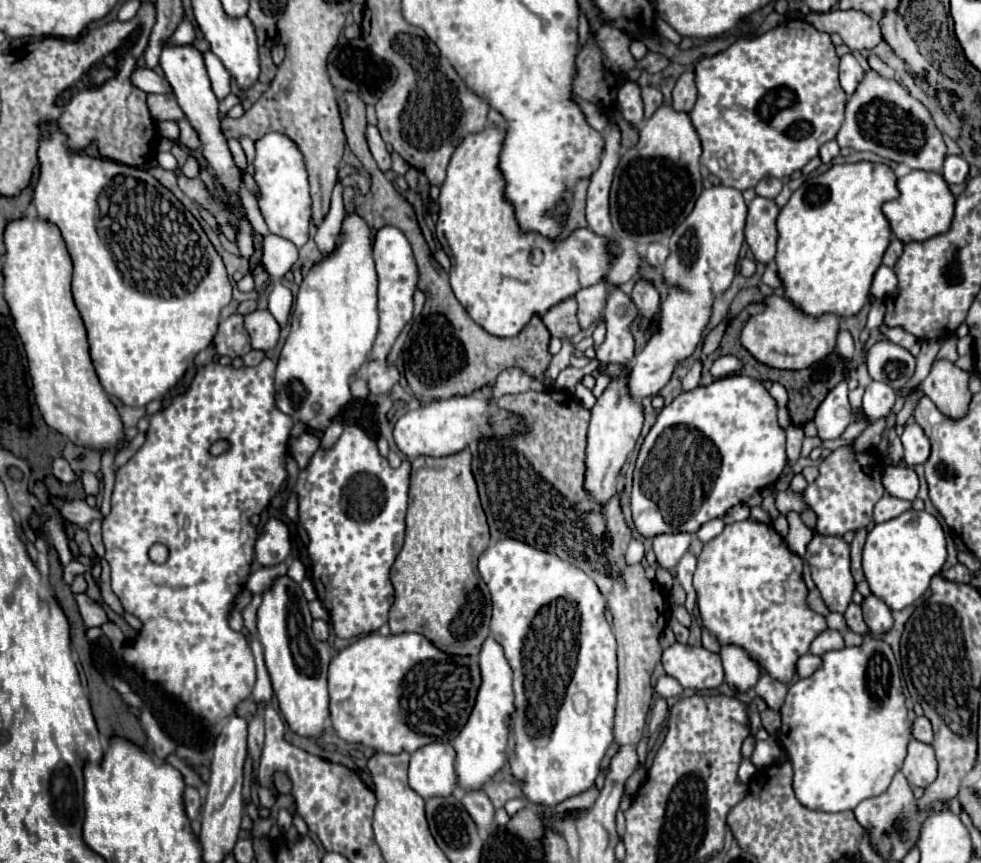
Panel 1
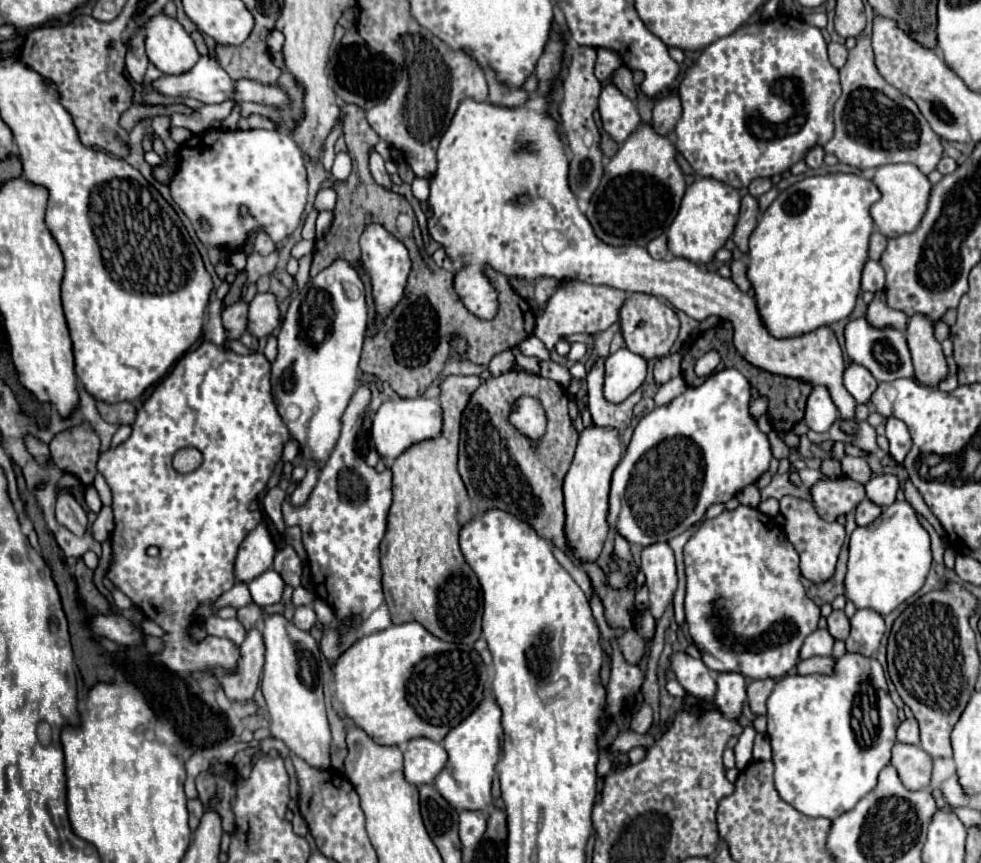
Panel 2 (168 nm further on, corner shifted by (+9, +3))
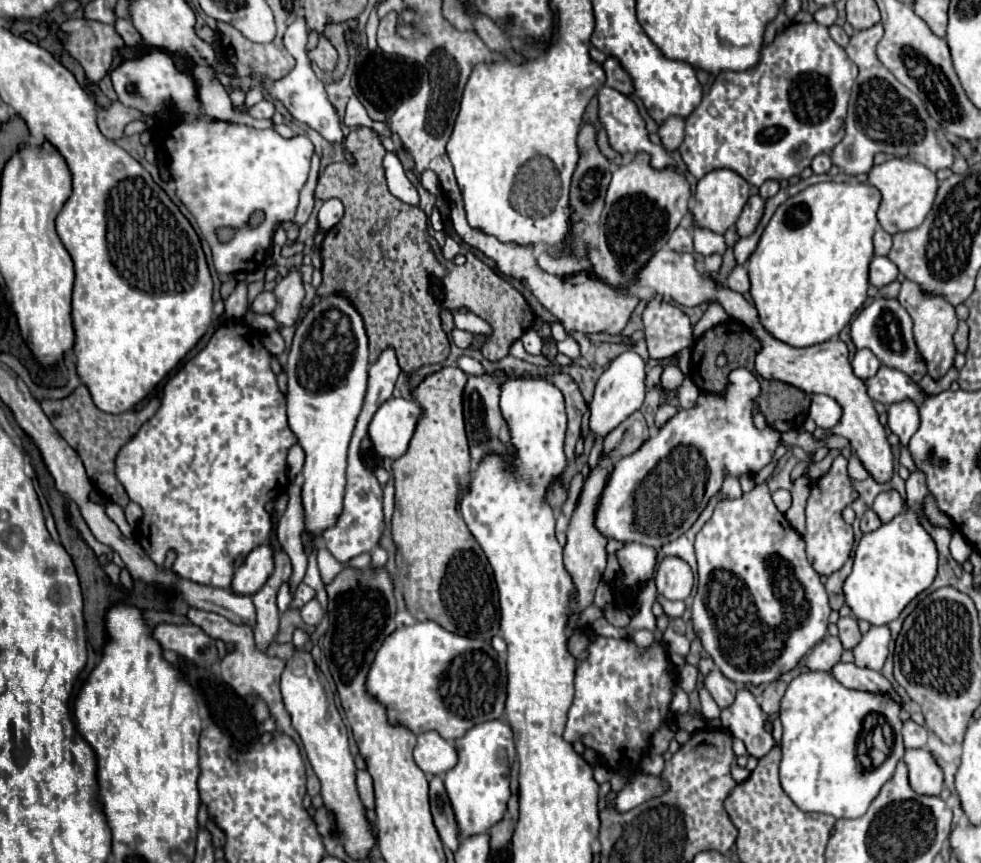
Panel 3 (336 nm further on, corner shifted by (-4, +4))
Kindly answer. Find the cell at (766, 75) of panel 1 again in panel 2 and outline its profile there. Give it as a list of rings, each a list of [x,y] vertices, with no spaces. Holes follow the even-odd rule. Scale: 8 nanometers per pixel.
[[[779,15],[771,21],[761,21],[755,25],[743,25],[735,33],[721,37],[715,43],[711,43],[709,47],[705,47],[703,53],[699,55],[699,59],[685,71],[685,75],[679,83],[679,95],[681,95],[681,103],[683,103],[683,115],[675,127],[679,153],[689,161],[689,165],[695,169],[697,175],[717,179],[717,181],[721,181],[733,189],[741,189],[741,187],[747,187],[749,181],[753,181],[755,177],[781,175],[783,171],[791,169],[793,163],[801,161],[811,147],[825,145],[833,137],[833,105],[841,95],[841,85],[839,85],[839,71],[829,63],[827,43],[825,43],[821,31],[817,27],[811,27],[811,25],[795,19],[795,17]]]

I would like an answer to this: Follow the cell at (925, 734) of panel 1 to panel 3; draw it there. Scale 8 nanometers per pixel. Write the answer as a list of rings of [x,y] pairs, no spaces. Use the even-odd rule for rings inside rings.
[[[906,720],[902,726],[902,736],[904,736],[904,746],[906,748],[924,748],[928,740],[928,732],[924,726],[918,726],[912,720]]]

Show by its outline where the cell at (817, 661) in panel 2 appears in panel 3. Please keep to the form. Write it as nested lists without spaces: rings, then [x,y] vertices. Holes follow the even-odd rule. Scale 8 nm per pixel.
[[[836,664],[832,668],[832,676],[844,684],[846,688],[852,690],[866,690],[866,692],[874,692],[874,694],[894,694],[894,702],[898,702],[898,706],[904,706],[904,700],[898,696],[898,692],[892,688],[892,684],[874,670],[868,668],[858,668],[856,664]]]

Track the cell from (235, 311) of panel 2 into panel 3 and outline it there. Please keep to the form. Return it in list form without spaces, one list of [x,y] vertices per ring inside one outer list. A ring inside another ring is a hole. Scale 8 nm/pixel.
[[[262,292],[262,294],[258,294],[256,300],[250,306],[250,310],[256,312],[256,314],[270,314],[270,312],[274,312],[274,308],[276,308],[276,296],[274,296],[274,292]]]

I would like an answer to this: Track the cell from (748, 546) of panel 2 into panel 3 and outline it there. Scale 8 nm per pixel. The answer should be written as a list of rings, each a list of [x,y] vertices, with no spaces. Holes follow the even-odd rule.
[[[758,484],[754,486],[750,492],[744,492],[740,498],[720,498],[720,502],[714,508],[712,518],[704,524],[704,528],[698,532],[696,538],[696,558],[698,558],[698,592],[694,596],[694,604],[692,604],[692,626],[696,636],[700,638],[704,650],[708,652],[708,656],[714,660],[714,664],[718,666],[718,670],[732,682],[736,684],[744,684],[744,686],[760,686],[760,684],[768,684],[778,680],[784,672],[796,668],[798,660],[810,652],[810,648],[814,644],[818,644],[826,632],[828,632],[828,616],[830,616],[830,606],[828,606],[828,594],[824,590],[824,584],[820,582],[818,572],[812,568],[812,564],[806,560],[806,552],[804,552],[804,540],[802,536],[790,526],[790,522],[784,518],[782,512],[778,512],[778,508],[772,502],[770,490],[766,484]]]

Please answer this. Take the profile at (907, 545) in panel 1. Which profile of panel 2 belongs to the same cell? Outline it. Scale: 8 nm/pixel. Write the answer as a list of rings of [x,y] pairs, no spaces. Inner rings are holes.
[[[895,501],[869,525],[857,527],[849,539],[849,561],[845,577],[845,595],[857,609],[875,609],[881,615],[891,613],[905,599],[915,595],[931,567],[931,539],[917,521],[915,509],[907,501]]]

